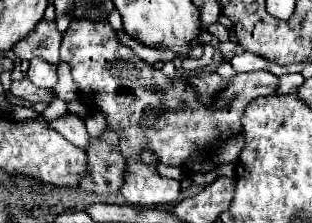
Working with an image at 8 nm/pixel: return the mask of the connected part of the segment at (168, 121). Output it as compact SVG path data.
M89 19L71 21L61 41L61 59L71 65L71 75L81 89L81 99L91 109L99 109L107 115L107 127L119 135L125 157L149 145L159 153L159 159L163 165L175 165L175 167L183 167L187 157L191 155L207 155L211 149L225 143L231 135L241 133L241 115L249 105L249 101L261 95L273 95L279 83L279 77L275 77L269 71L237 73L233 79L229 79L229 87L221 91L221 95L213 101L213 105L203 107L195 101L193 87L187 87L183 81L173 83L159 69L153 69L151 65L139 61L129 47L117 41L115 31L107 21L95 23Z

